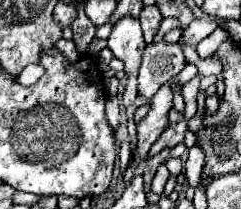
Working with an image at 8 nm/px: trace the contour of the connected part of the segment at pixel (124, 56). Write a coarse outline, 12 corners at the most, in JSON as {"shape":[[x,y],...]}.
{"shape":[[123,18],[113,26],[109,50],[125,64],[123,106],[137,97],[145,50],[141,24]]}

